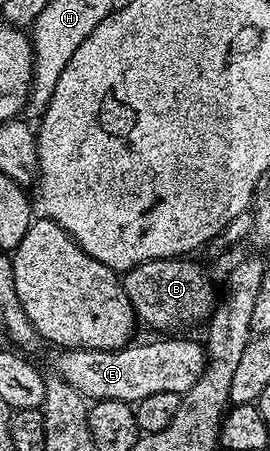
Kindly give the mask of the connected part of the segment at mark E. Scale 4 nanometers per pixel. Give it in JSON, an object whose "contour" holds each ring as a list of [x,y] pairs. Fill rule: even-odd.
{"contour":[[[160,336],[157,342],[140,342],[120,350],[57,349],[51,369],[89,403],[118,400],[135,404],[158,392],[183,395],[198,383],[205,366],[205,347],[184,336]]]}

